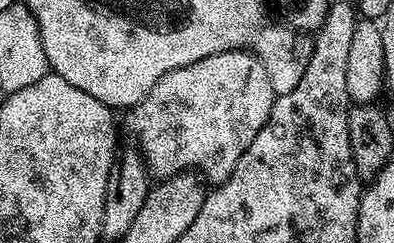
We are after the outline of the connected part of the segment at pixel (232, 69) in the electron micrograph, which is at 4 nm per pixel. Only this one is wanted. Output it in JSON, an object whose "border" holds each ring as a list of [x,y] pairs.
{"border":[[[227,49],[225,53],[213,53],[196,63],[188,63],[160,75],[142,102],[127,112],[130,114],[126,117],[126,125],[132,132],[138,133],[140,152],[147,170],[155,178],[165,179],[177,173],[201,171],[204,177],[206,172],[207,182],[221,183],[228,179],[236,163],[240,163],[240,155],[248,151],[248,143],[256,139],[260,127],[266,125],[275,96],[268,71],[264,71],[264,63],[258,57],[249,51]]]}

